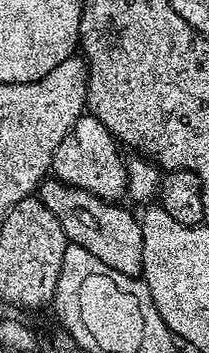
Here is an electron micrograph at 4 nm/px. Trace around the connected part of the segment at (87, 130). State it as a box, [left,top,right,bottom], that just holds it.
[51,116,128,203]

